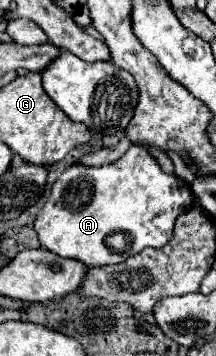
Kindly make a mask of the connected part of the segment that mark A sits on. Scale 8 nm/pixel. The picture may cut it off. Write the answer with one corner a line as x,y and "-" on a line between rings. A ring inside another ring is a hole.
132,146
122,154
122,158
118,158
118,162
104,164
98,168
76,164
66,168
62,176
52,184
50,198
36,216
34,230
38,232
42,248
52,250
62,258
82,260
90,268
120,264
148,246
156,248
166,246
174,234
174,220
192,206
194,206
192,188
176,174
162,172
158,162
146,148

